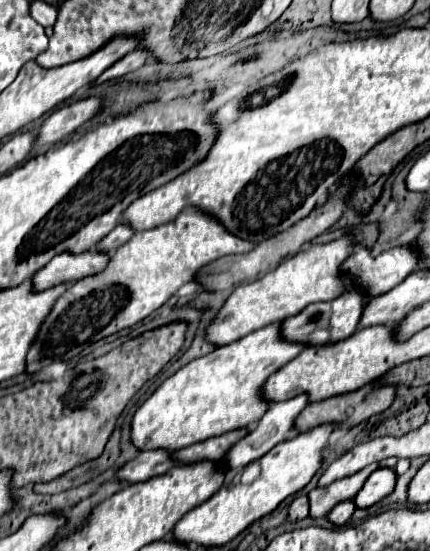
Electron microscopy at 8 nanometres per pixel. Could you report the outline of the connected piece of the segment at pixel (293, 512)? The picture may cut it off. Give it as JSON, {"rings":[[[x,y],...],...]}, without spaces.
{"rings":[[[300,494],[294,498],[290,512],[288,512],[288,520],[304,520],[308,516],[308,496]]]}

